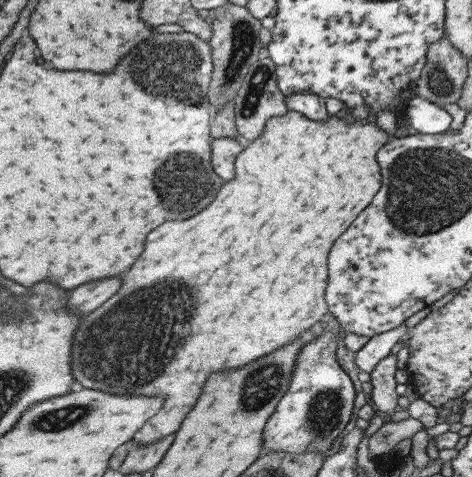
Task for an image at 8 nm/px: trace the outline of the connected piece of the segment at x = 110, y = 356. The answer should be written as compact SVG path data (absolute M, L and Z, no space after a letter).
M287 109L284 116L275 116L267 119L263 133L253 141L246 143L244 148L234 157L235 175L233 179L224 181L219 188L215 199L205 209L185 221L167 221L153 229L145 241L145 251L135 261L135 265L125 273L123 283L111 299L98 309L83 316L75 332L72 343L71 375L77 381L79 389L99 389L107 393L131 393L131 395L163 395L165 405L163 409L147 421L147 425L133 437L135 442L153 443L165 435L175 433L181 427L185 415L195 407L199 395L203 391L203 383L213 371L223 369L237 369L245 363L251 363L259 357L270 354L283 347L295 338L298 338L307 328L319 326L324 320L327 310L325 290L327 287L327 255L335 239L353 223L353 219L371 203L375 194L382 186L380 165L377 163L377 154L382 145L390 138L388 133L380 128L376 122L360 122L344 120L339 115L330 115L326 120L313 121L310 117L294 109Z

